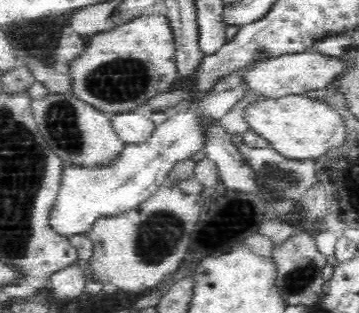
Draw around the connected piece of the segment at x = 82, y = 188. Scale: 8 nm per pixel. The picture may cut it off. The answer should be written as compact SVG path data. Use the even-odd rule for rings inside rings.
M260 45L258 49L254 49L254 57L247 62L247 65L240 66L239 69L231 70L230 73L218 77L218 81L214 81L214 85L200 94L198 98L190 100L177 111L169 113L168 119L156 127L148 141L137 144L124 143L122 149L110 157L110 161L95 162L92 165L64 161L62 175L58 181L58 193L55 194L50 209L46 211L46 228L50 228L50 232L54 232L54 236L64 240L74 239L80 235L89 237L93 225L98 220L121 216L124 212L144 203L160 186L167 184L167 177L175 164L192 159L192 155L196 155L198 151L205 148L205 145L209 143L209 133L212 132L212 129L218 127L220 120L249 92L248 78L244 78L246 73L249 73L250 68L256 67L271 57L272 53L269 53L269 49L265 49L265 45Z

